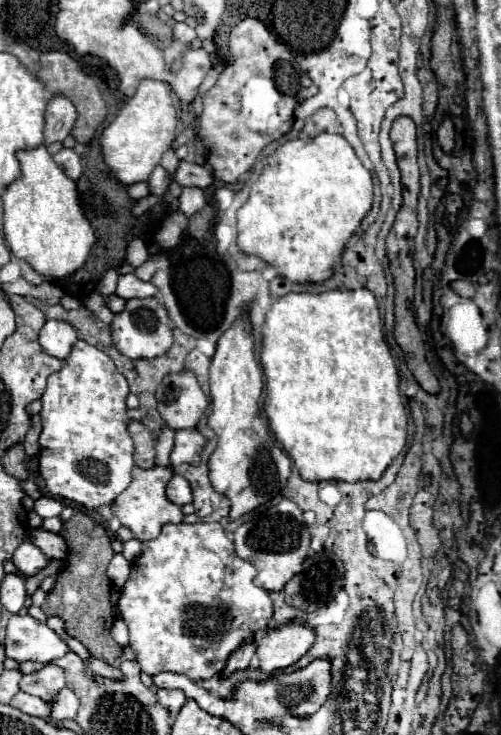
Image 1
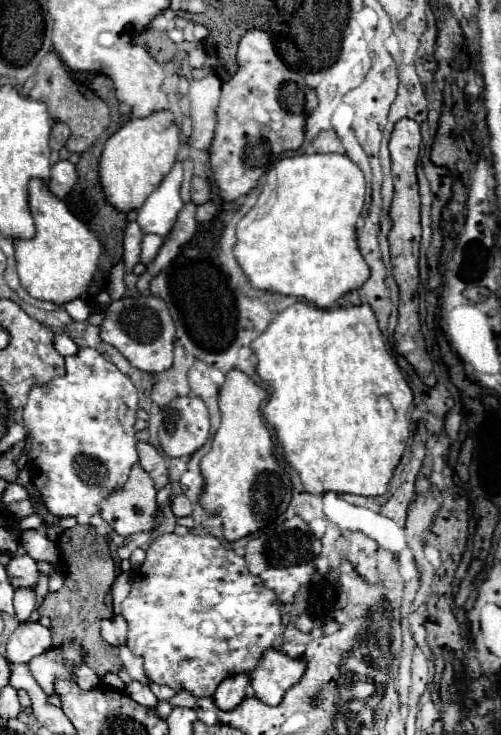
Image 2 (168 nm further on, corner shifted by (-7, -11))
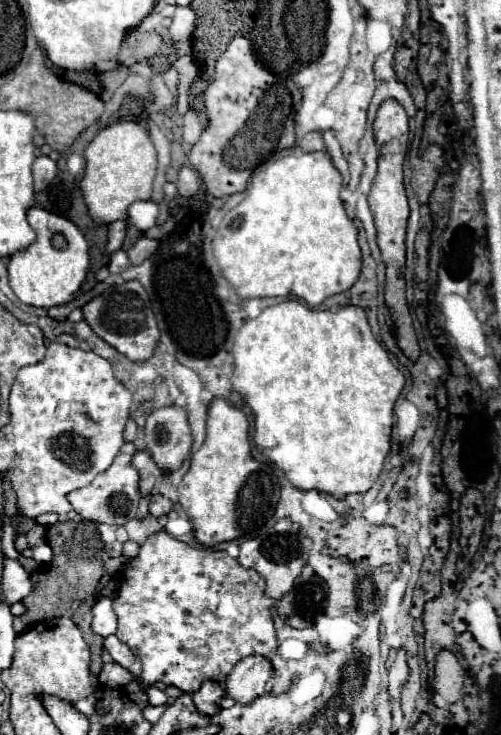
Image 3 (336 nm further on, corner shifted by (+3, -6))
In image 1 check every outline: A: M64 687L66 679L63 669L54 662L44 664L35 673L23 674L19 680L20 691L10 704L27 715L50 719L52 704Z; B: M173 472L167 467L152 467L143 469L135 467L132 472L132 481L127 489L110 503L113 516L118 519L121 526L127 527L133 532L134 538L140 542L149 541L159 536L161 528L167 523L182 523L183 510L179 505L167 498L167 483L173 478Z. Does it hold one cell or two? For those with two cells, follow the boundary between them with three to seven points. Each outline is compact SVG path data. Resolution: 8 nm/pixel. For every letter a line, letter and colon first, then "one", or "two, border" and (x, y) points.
A: two, border (20, 690), (40, 696), (46, 702), (52, 703)
B: one

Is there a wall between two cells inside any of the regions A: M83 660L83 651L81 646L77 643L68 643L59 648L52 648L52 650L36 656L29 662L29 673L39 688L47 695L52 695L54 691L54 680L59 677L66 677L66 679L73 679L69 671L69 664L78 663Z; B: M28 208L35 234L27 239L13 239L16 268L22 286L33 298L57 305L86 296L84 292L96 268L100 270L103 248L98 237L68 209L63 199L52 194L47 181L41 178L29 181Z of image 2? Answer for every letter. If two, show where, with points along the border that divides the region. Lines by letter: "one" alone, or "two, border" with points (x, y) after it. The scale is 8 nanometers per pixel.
A: one
B: one

